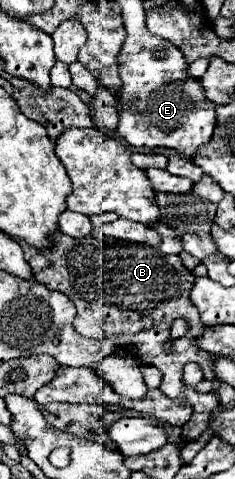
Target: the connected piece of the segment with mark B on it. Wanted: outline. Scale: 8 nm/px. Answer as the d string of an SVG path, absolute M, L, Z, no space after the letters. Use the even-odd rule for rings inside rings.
M59 232L55 236L55 240L57 240L55 248L45 250L45 252L37 252L37 248L33 248L27 242L19 242L19 244L21 244L23 252L25 252L25 260L33 268L35 278L41 284L45 284L47 288L63 292L75 304L75 308L77 308L75 332L79 332L85 338L97 338L97 340L113 338L113 340L117 340L127 354L131 354L133 358L141 360L143 364L157 366L163 372L163 382L161 382L159 388L169 398L191 402L195 412L213 412L215 406L219 404L217 394L199 394L195 388L187 388L183 384L183 366L187 362L201 364L205 374L215 374L215 372L211 368L211 354L203 352L195 344L195 340L203 334L203 322L199 320L197 308L189 300L189 292L191 292L191 284L193 284L195 276L183 266L181 258L163 254L155 246L123 242L123 240L111 240L107 236L97 238L97 236L89 234L85 238L71 238L71 236ZM175 318L185 318L191 324L187 336L183 336L183 346L169 344L169 342L177 342L177 338L171 338L171 334L169 334L169 326L171 326L171 322Z

